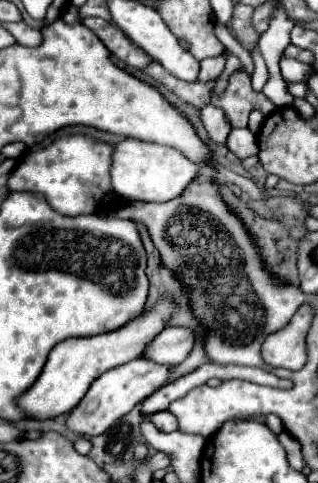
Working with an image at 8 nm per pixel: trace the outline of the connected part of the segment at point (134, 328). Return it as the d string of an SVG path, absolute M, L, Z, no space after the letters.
M161 297L159 303L151 311L145 311L143 315L133 319L133 323L127 323L125 327L121 327L113 333L65 339L65 341L57 343L51 349L49 359L47 359L41 375L37 377L37 381L25 393L21 393L17 397L17 407L25 413L27 419L53 419L63 413L69 413L81 401L81 397L85 395L85 391L89 389L93 379L97 379L99 375L103 375L105 371L109 371L117 365L129 363L141 355L141 351L145 349L149 339L153 339L157 335L157 331L163 331L165 321L171 317L169 311L173 311L169 299Z

